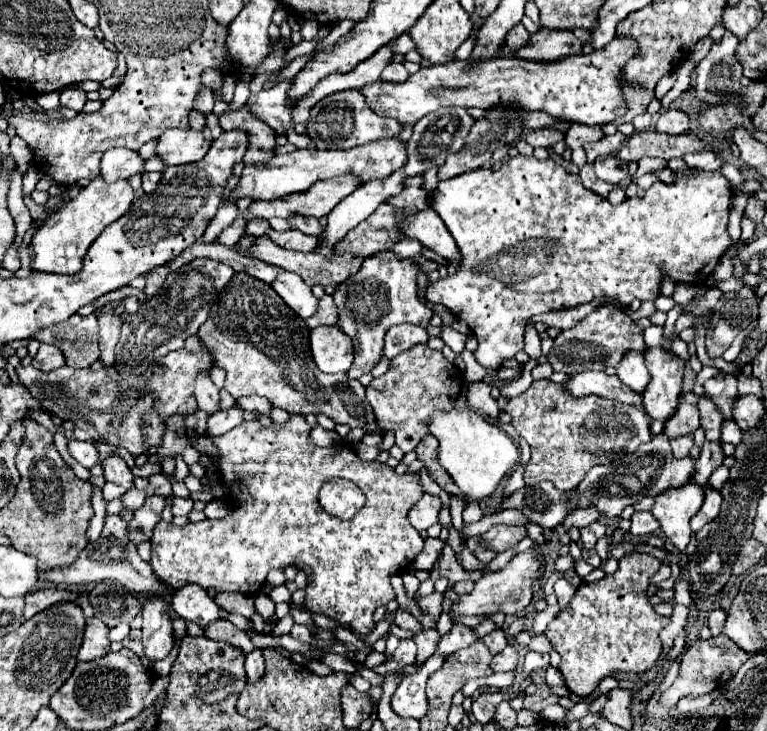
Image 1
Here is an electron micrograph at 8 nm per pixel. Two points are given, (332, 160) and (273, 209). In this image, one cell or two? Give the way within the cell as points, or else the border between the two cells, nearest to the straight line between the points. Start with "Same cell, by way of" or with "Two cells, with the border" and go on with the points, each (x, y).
Two cells, with the border (255, 202), (270, 202), (271, 200), (286, 198), (286, 195), (298, 194), (299, 192), (309, 190), (318, 181), (333, 179), (335, 176), (347, 174)

